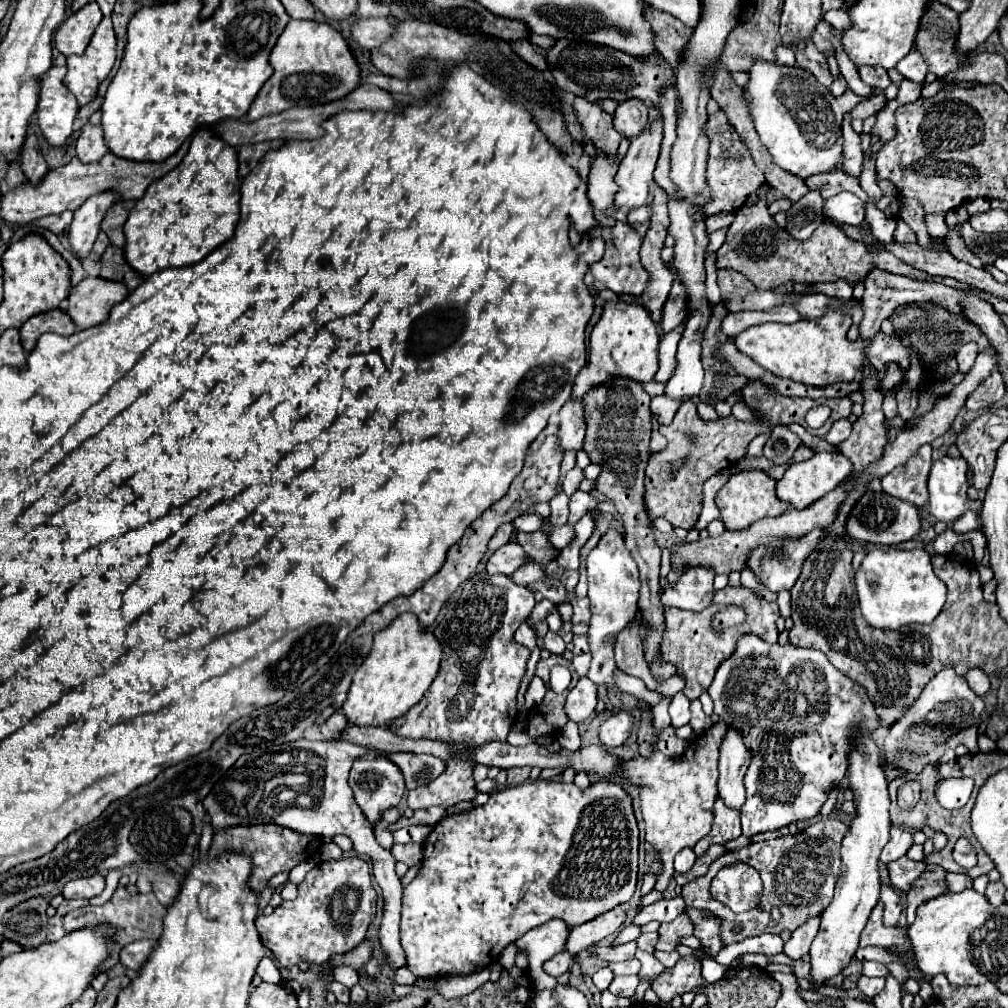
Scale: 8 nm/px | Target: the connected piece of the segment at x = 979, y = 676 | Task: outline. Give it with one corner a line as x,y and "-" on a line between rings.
969,669
967,675
965,675
965,679
967,679
969,687
971,687
977,695
981,695
981,697
983,697
983,695
989,691
989,687
991,687
989,675
983,673
981,669

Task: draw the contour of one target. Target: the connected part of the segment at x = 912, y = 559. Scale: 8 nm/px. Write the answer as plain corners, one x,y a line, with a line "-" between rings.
873,549
865,555
859,571
855,573
857,585
857,601
865,621
875,629
897,631
903,625
927,625
931,623
941,607
945,605
947,587
933,573
931,553
923,549
913,551
881,551

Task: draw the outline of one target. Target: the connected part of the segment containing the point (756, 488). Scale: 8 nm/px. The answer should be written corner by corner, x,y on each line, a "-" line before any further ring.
741,471
731,475
727,485
717,493
717,507
721,511
721,521
727,529
741,529
745,525
751,525
763,517
777,517
781,515
789,503
783,505
783,501
775,495
775,479
769,477
765,471

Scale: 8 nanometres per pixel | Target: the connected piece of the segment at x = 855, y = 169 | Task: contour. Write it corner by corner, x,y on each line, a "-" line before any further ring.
845,115
845,125
843,125
843,171
849,177
861,177
863,171
863,151
861,151
861,139
859,135
851,129
851,117

